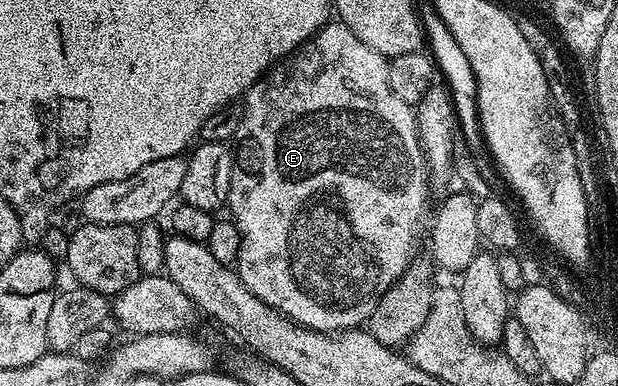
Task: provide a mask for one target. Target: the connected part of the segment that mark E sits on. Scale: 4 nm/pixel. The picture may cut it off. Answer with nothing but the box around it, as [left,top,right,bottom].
[226,22,429,334]

